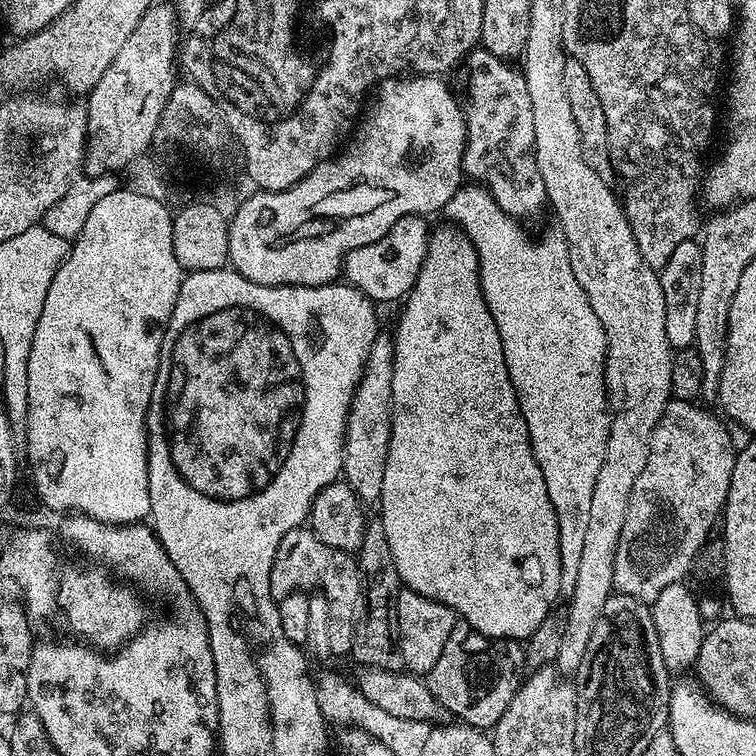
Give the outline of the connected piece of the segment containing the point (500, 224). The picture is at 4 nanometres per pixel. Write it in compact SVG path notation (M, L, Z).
M476 182L465 183L450 198L442 210L453 225L464 231L466 238L478 254L480 285L490 306L490 318L498 326L498 338L502 338L502 354L506 358L506 370L516 391L518 406L526 422L532 453L546 478L546 494L554 506L558 518L558 558L560 559L560 591L571 594L578 579L586 529L590 523L590 501L594 495L594 482L598 482L598 470L606 458L606 442L610 438L612 414L608 407L608 387L604 385L604 359L608 353L606 334L586 290L578 286L574 278L574 266L570 266L570 250L563 232L553 230L541 240L531 240L524 233L519 219L509 216L494 202L491 192Z

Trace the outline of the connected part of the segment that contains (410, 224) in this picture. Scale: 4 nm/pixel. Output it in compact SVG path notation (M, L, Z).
M420 214L398 218L398 222L394 222L394 226L390 226L390 230L386 234L382 234L382 238L378 238L378 242L370 242L366 246L358 246L354 250L350 250L350 254L344 256L343 279L362 294L369 296L374 302L381 302L380 300L403 301L411 292L424 265L424 259L428 257L430 224L424 220L427 219Z

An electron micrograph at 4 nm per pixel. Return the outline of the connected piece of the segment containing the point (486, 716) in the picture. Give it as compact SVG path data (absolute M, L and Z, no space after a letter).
M458 622L454 630L450 630L450 638L446 638L446 647L442 649L434 670L426 673L426 681L430 692L449 717L455 718L459 723L468 724L471 728L491 730L496 727L502 714L506 714L506 706L510 706L514 694L525 679L524 668L526 669L526 648L521 641L491 640L469 624Z

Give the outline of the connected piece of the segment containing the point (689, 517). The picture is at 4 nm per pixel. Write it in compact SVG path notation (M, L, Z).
M673 398L668 401L662 418L658 418L658 426L654 426L652 431L646 467L642 474L638 474L638 482L634 482L630 510L626 510L622 538L618 538L618 550L614 554L614 589L619 595L640 600L646 605L651 605L652 600L666 590L666 586L681 583L684 575L693 571L696 556L713 535L712 527L715 524L717 527L721 519L730 490L738 451L733 433L719 415L716 417L698 405L690 400Z

